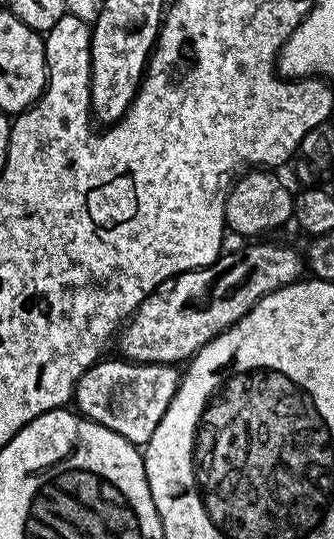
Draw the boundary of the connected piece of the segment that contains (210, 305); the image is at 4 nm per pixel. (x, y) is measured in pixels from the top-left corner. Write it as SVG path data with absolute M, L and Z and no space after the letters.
M256 240L251 244L244 244L237 254L225 253L214 264L204 266L201 270L187 270L186 273L163 282L149 298L142 300L135 314L119 331L118 343L120 342L120 350L124 353L121 355L130 362L187 363L209 340L217 338L223 330L242 320L242 316L246 316L246 312L250 312L250 308L254 308L258 300L291 282L301 281L303 274L300 273L305 273L306 270L301 251L299 254L288 246L268 241L272 240Z

